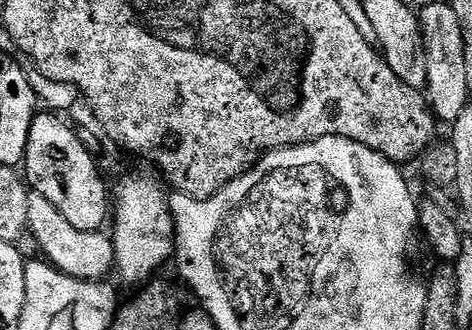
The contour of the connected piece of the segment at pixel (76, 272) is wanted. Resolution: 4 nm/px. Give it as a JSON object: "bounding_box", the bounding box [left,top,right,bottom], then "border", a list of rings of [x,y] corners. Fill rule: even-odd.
{"bounding_box":[28,191,115,282],"border":[[[33,191],[28,192],[28,229],[31,234],[34,232],[39,247],[46,252],[45,260],[69,277],[101,282],[109,278],[106,276],[115,268],[114,243],[107,234],[105,237],[105,232],[85,233],[72,227],[72,223],[68,223],[68,219],[64,219],[64,215],[44,199],[44,195]]]}

